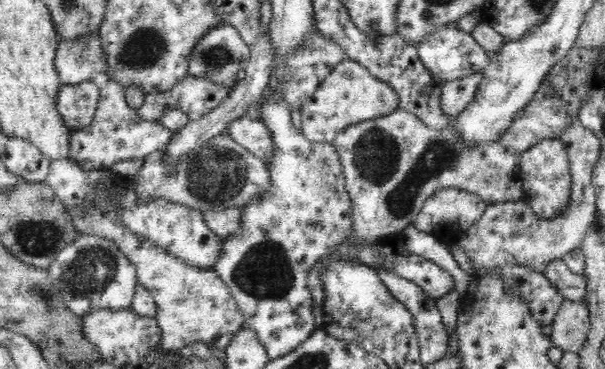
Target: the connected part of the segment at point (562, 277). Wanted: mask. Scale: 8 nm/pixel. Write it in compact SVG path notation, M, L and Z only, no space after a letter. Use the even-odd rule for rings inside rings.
M553 259L543 274L569 301L585 301L587 279L584 275L573 273L562 259Z

